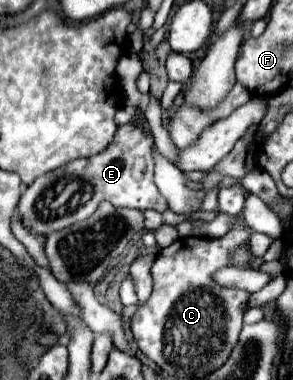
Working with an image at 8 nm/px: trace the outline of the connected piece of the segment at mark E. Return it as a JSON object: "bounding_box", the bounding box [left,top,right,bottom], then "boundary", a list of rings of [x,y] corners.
{"bounding_box":[16,126,168,236],"boundary":[[[118,126],[114,140],[100,154],[70,160],[68,164],[38,176],[32,184],[28,184],[16,208],[18,218],[36,236],[46,236],[52,230],[68,228],[92,216],[104,200],[118,208],[152,208],[164,212],[168,204],[160,198],[156,184],[152,182],[152,146],[154,138],[142,126]]]}

